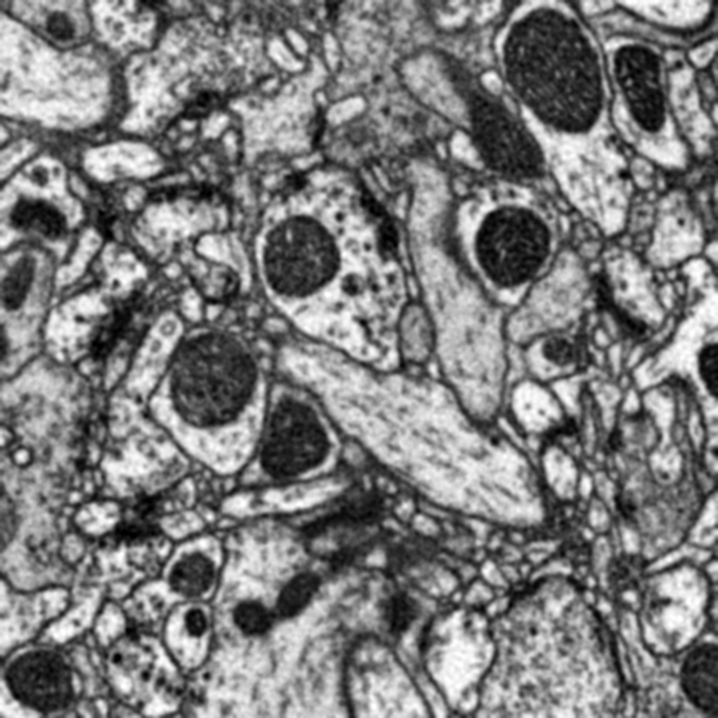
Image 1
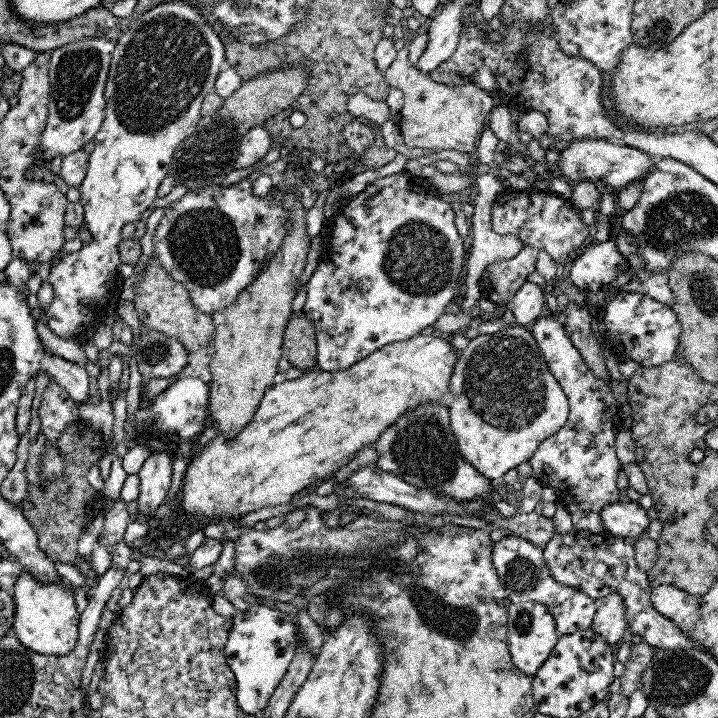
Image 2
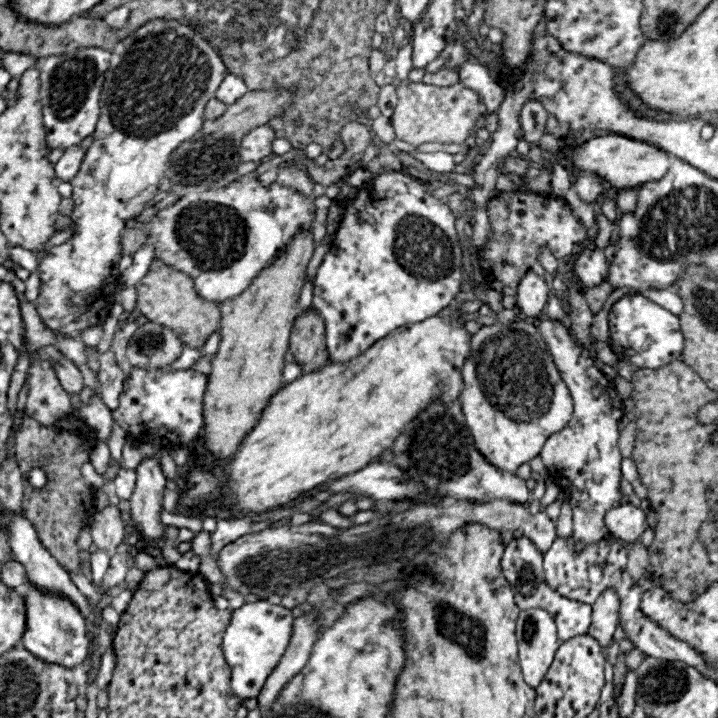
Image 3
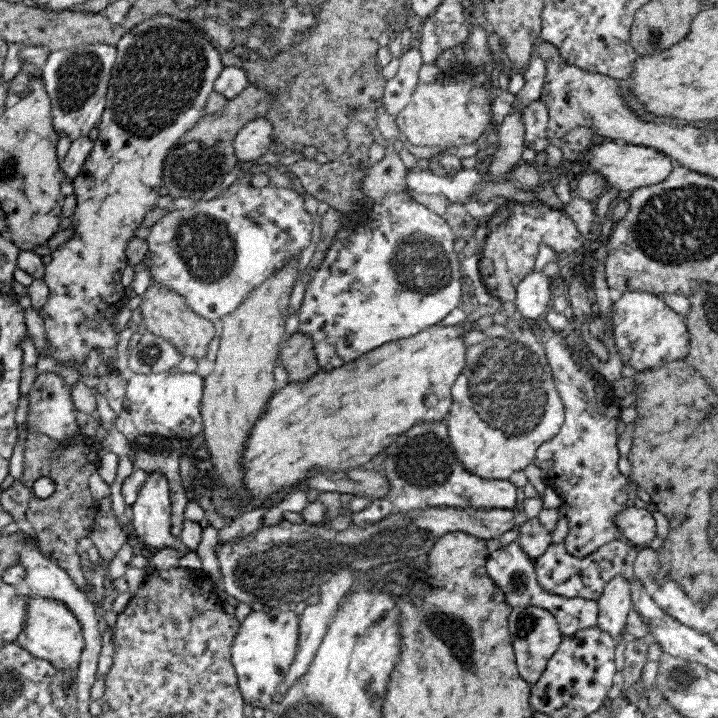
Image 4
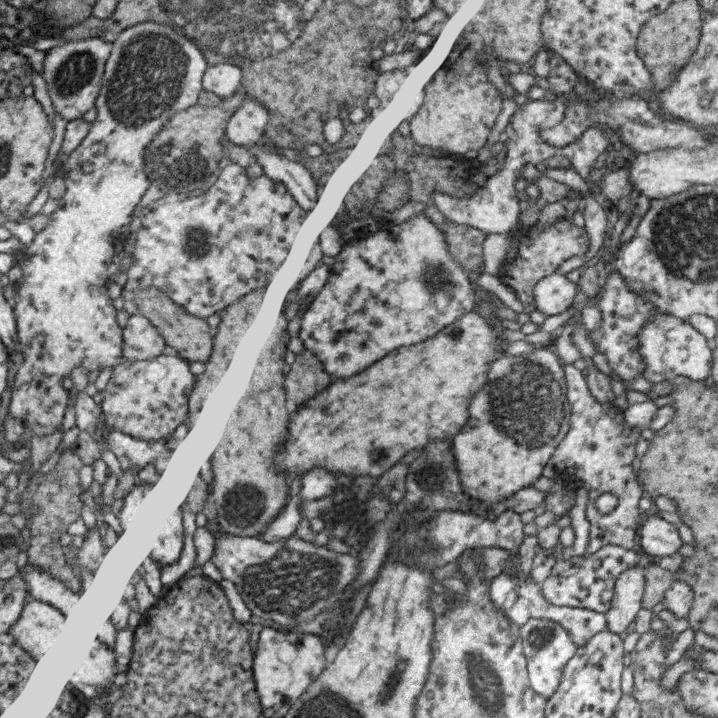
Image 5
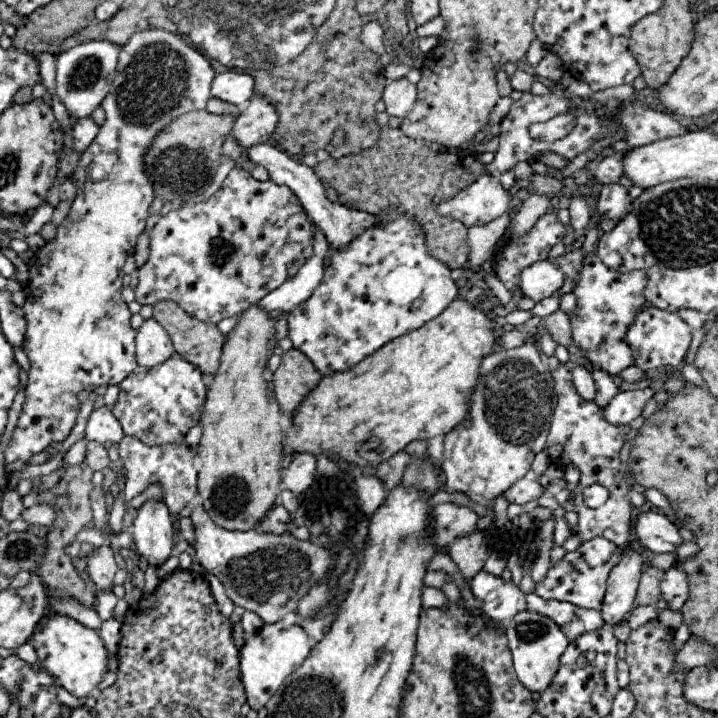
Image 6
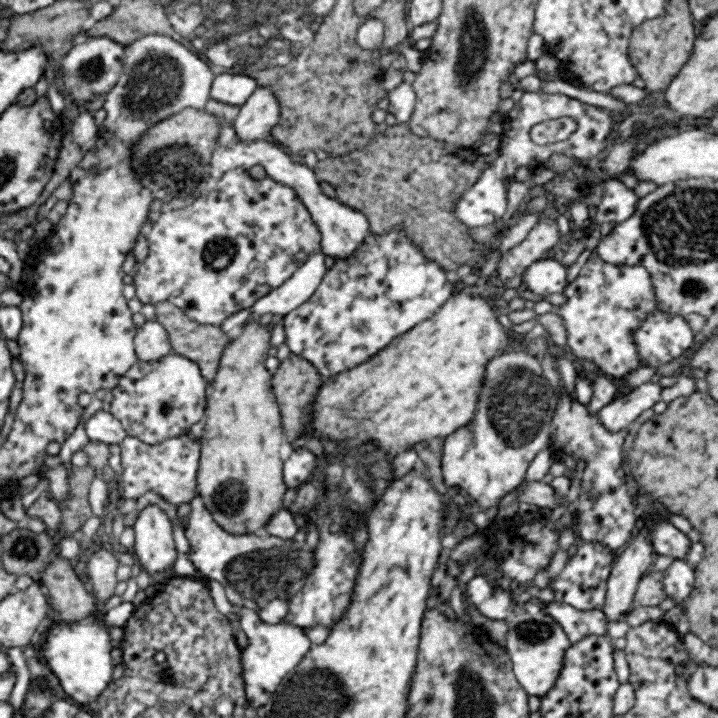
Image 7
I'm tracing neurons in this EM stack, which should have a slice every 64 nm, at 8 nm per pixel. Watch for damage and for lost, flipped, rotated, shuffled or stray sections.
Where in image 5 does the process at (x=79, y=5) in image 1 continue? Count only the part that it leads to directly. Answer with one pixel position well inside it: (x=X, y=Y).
(x=666, y=43)

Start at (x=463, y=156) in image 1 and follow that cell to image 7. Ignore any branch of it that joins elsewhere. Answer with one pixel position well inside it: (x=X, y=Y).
(x=257, y=118)

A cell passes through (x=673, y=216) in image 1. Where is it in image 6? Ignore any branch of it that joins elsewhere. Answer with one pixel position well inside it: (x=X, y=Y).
(x=16, y=177)

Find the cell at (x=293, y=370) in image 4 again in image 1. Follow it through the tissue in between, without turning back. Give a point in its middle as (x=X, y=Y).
(x=414, y=332)

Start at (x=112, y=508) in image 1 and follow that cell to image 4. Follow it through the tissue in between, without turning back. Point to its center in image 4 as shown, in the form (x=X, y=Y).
(x=637, y=526)

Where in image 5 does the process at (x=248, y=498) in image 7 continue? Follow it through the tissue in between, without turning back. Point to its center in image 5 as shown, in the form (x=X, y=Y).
(x=250, y=415)

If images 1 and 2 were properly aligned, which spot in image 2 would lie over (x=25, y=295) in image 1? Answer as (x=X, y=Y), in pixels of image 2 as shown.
(x=692, y=295)

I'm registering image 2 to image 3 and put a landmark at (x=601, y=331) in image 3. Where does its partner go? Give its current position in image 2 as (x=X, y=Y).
(x=600, y=331)

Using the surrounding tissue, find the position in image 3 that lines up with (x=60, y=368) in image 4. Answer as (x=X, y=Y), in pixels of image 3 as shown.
(x=51, y=355)

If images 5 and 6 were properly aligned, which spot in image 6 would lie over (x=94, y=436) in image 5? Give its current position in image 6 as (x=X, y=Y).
(x=104, y=443)

